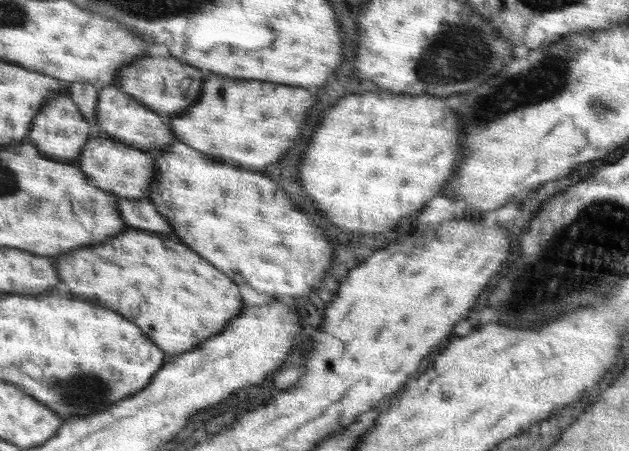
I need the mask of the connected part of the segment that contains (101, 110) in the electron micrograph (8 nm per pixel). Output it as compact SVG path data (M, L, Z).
M116 86L100 88L96 109L96 126L100 134L150 155L158 156L166 146L177 140L170 129L168 119L148 109Z

